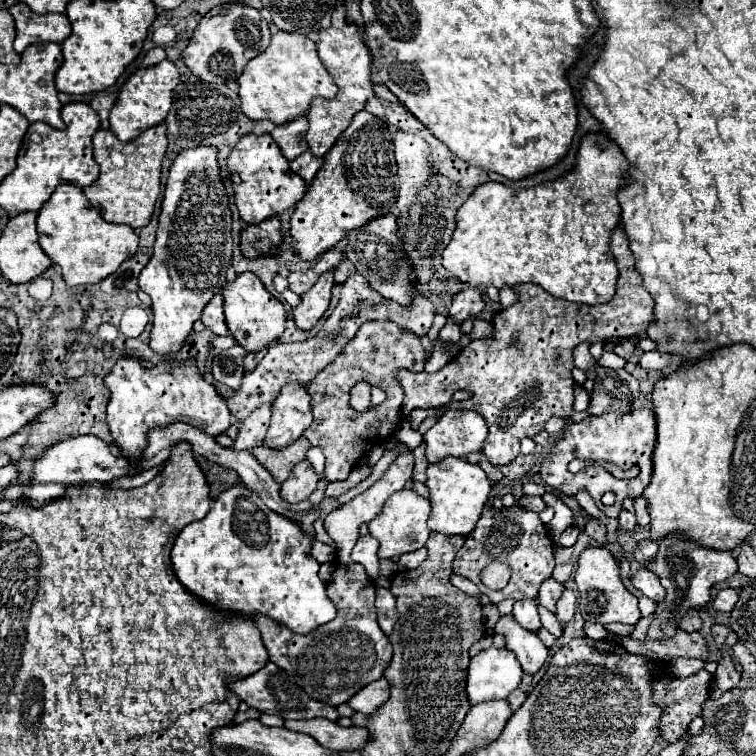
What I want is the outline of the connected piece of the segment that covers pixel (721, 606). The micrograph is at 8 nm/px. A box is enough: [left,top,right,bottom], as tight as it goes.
[713,589,737,613]

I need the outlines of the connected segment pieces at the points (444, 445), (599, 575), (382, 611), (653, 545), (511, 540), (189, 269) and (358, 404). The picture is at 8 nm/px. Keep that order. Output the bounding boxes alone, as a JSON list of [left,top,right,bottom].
[[423,409,487,463],[575,545,641,625],[377,589,397,635],[635,539,657,565],[453,505,555,603],[139,145,231,355],[351,381,371,411]]

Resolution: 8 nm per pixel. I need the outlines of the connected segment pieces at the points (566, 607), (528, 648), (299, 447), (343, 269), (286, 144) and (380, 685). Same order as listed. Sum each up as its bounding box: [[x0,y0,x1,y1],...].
[[555,589,575,625],[493,613,549,675],[251,437,311,483],[335,261,355,283],[271,115,309,161],[347,679,389,715]]

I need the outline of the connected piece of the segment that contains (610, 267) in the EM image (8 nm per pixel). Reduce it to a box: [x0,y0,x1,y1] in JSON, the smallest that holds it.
[443,131,627,305]

